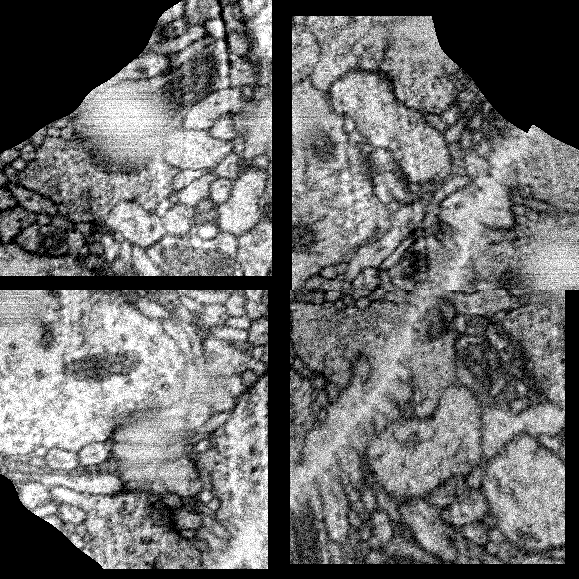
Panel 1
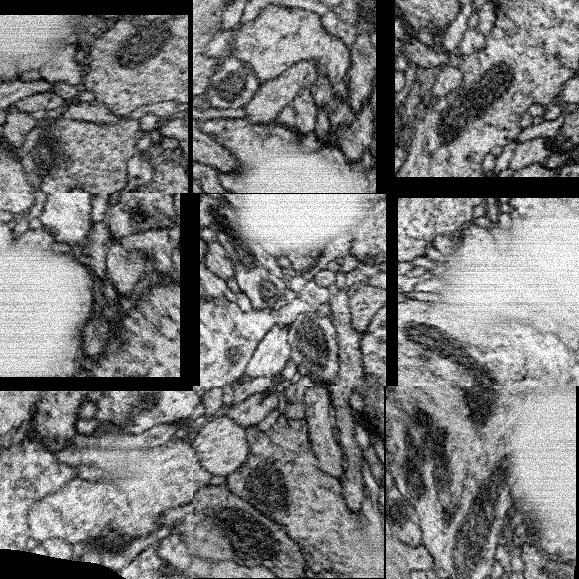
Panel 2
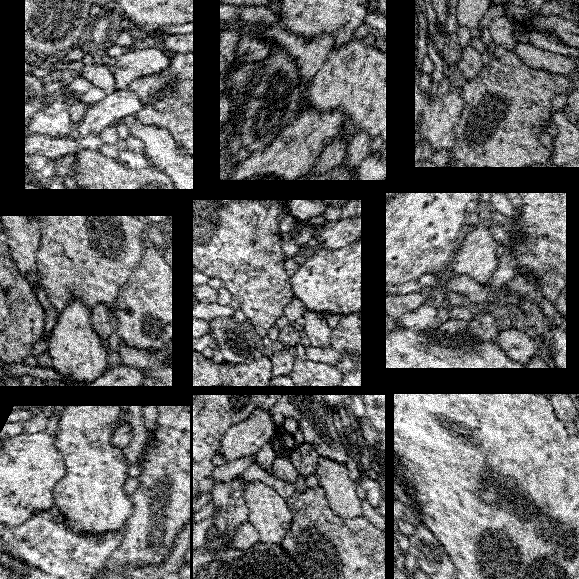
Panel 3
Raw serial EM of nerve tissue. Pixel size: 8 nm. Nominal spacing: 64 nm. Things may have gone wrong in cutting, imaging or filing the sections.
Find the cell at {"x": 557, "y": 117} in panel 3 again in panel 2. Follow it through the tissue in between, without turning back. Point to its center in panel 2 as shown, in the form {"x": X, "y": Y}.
{"x": 537, "y": 151}

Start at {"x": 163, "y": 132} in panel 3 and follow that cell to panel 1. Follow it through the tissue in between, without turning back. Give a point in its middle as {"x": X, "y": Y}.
{"x": 489, "y": 300}

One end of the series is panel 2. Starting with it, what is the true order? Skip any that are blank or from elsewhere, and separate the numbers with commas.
2, 1, 3

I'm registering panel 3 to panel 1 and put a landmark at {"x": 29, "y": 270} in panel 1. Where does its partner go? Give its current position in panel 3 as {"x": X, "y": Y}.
{"x": 469, "y": 558}

